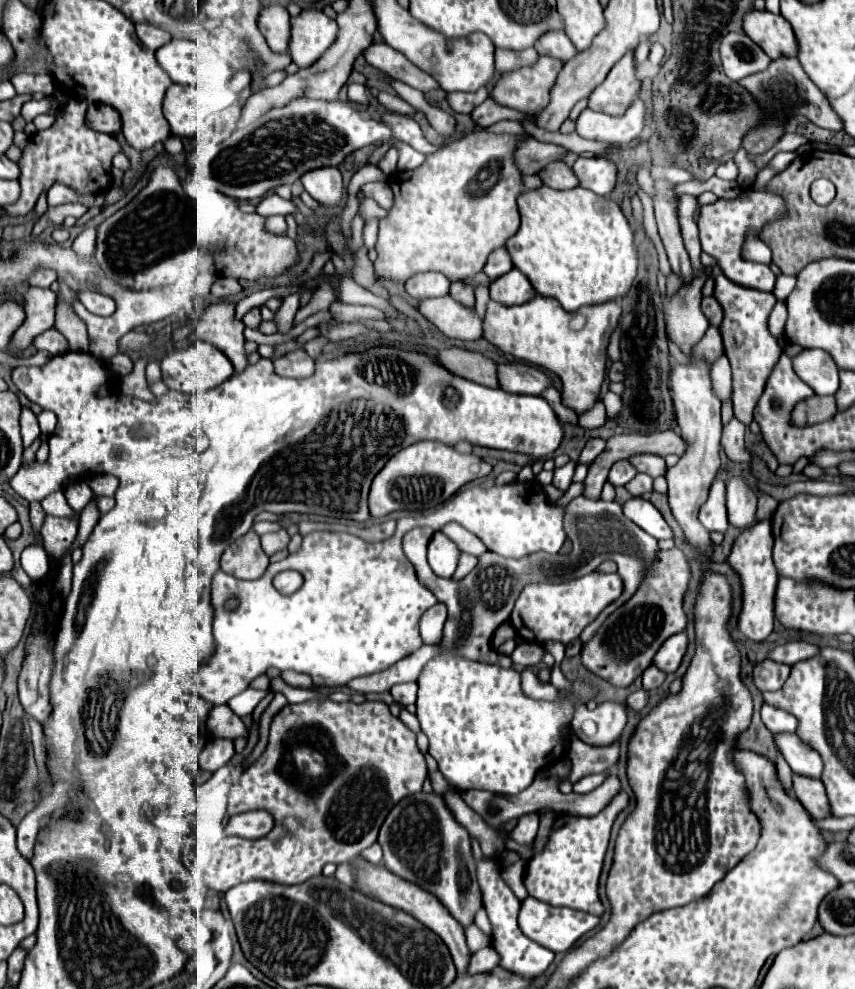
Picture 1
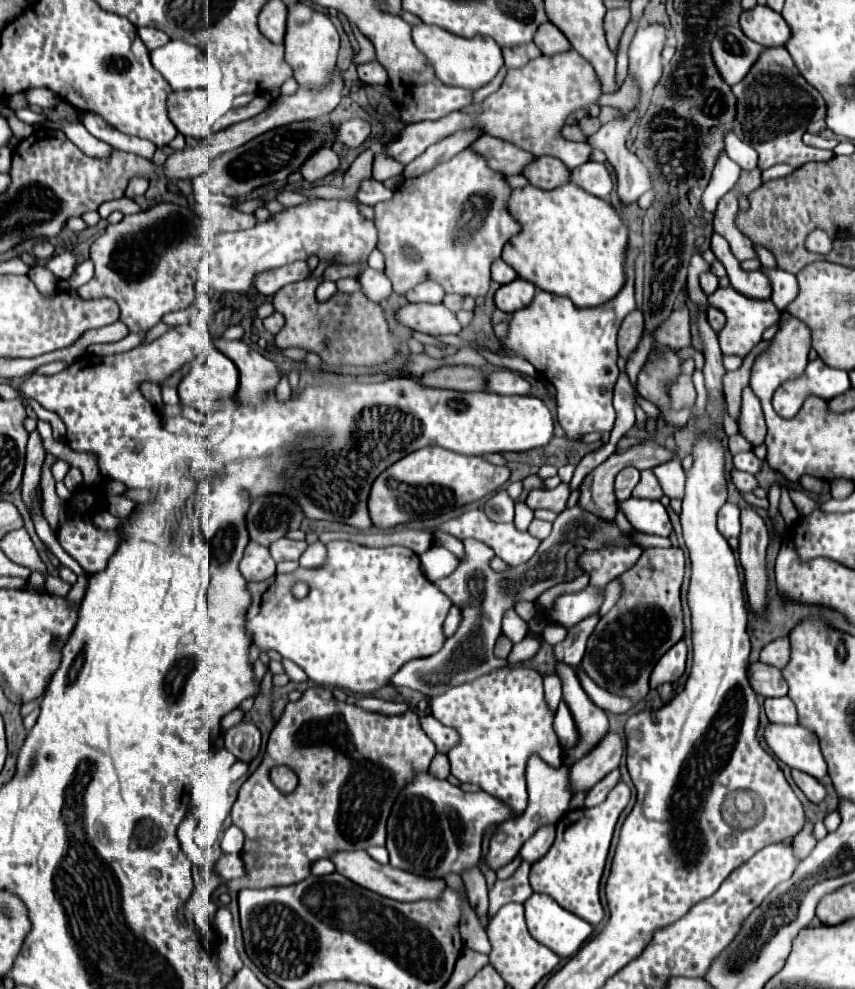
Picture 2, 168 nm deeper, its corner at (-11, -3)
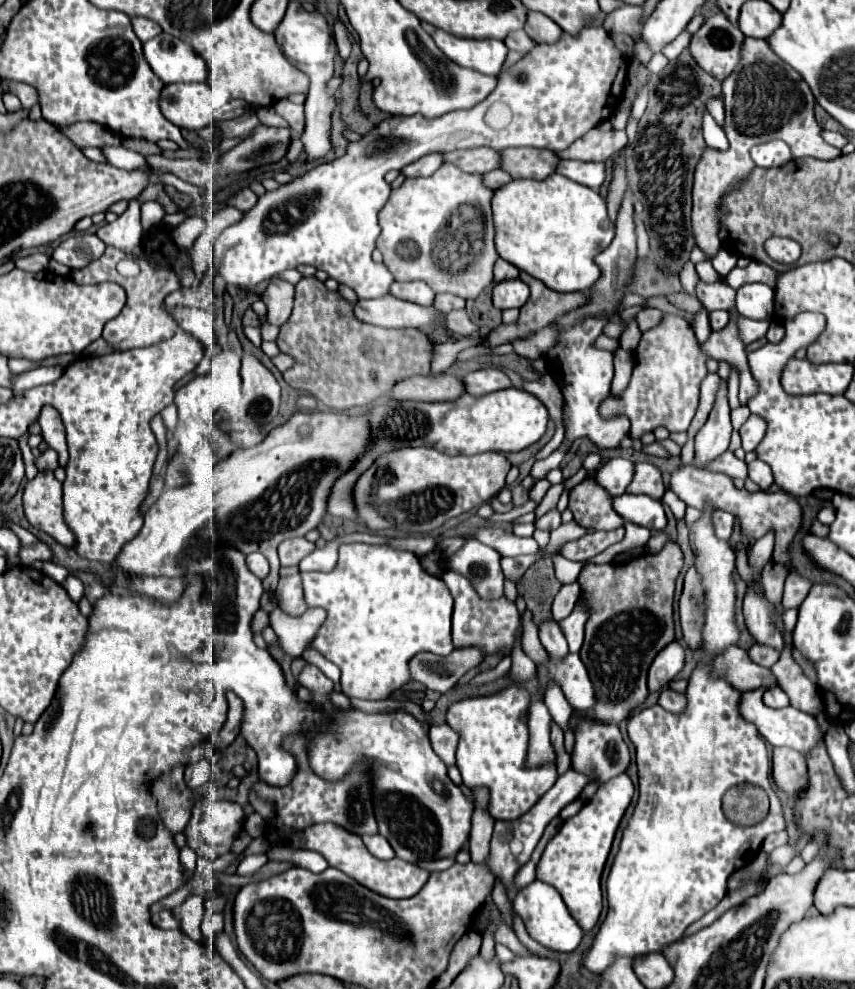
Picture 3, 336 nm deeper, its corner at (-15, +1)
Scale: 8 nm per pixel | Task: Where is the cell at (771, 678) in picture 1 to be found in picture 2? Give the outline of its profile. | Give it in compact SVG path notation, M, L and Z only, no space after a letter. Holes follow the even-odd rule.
M763 662L749 664L747 678L749 678L749 684L755 690L755 694L761 694L763 698L787 694L787 682L785 682L781 670L777 670L775 666L769 666Z

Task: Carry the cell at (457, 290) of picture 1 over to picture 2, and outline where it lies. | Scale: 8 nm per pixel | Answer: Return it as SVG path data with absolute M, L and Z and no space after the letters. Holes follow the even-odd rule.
M447 294L443 298L443 304L447 308L451 308L453 312L459 312L459 310L473 310L475 308L475 300L469 298L469 296L457 296L457 294Z

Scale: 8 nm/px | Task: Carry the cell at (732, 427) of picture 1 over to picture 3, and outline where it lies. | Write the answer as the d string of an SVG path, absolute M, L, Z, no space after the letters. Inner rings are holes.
M753 460L749 462L749 478L761 486L761 490L767 490L771 484L773 484L773 474L771 474L771 468L761 462L761 460Z

